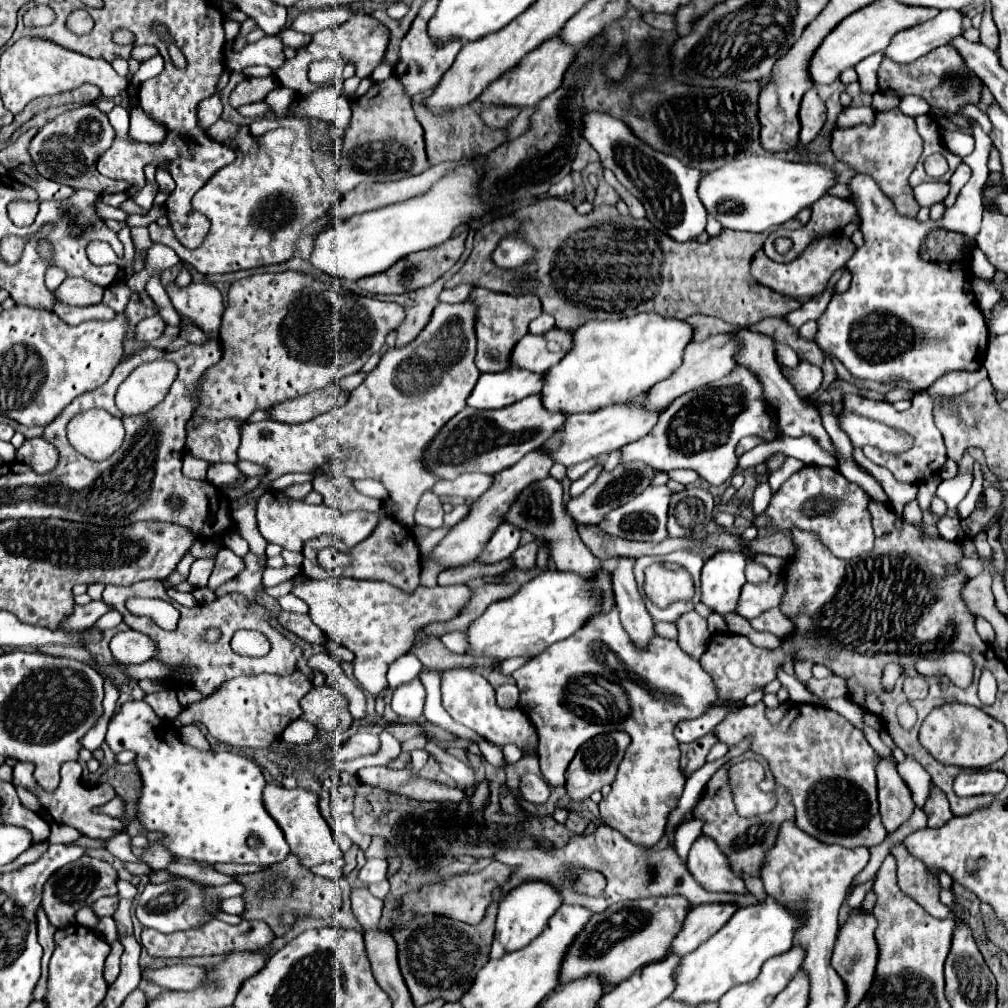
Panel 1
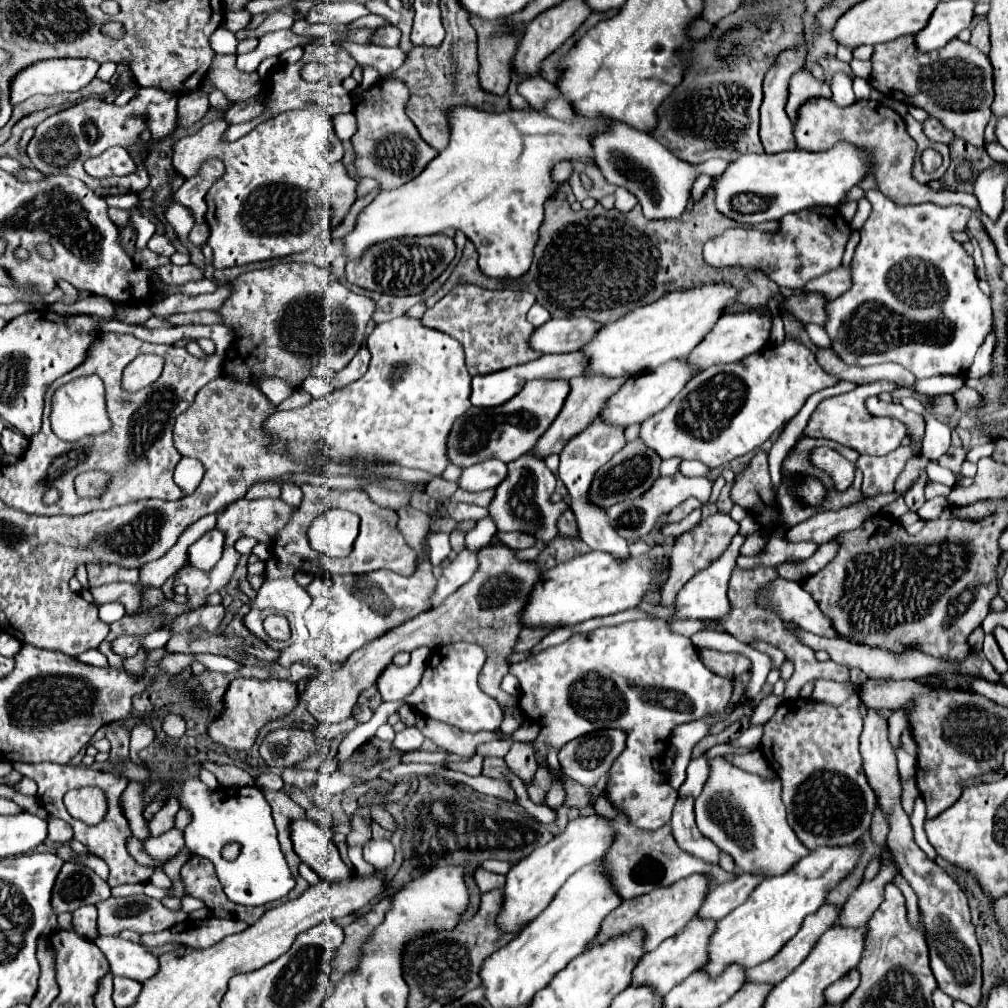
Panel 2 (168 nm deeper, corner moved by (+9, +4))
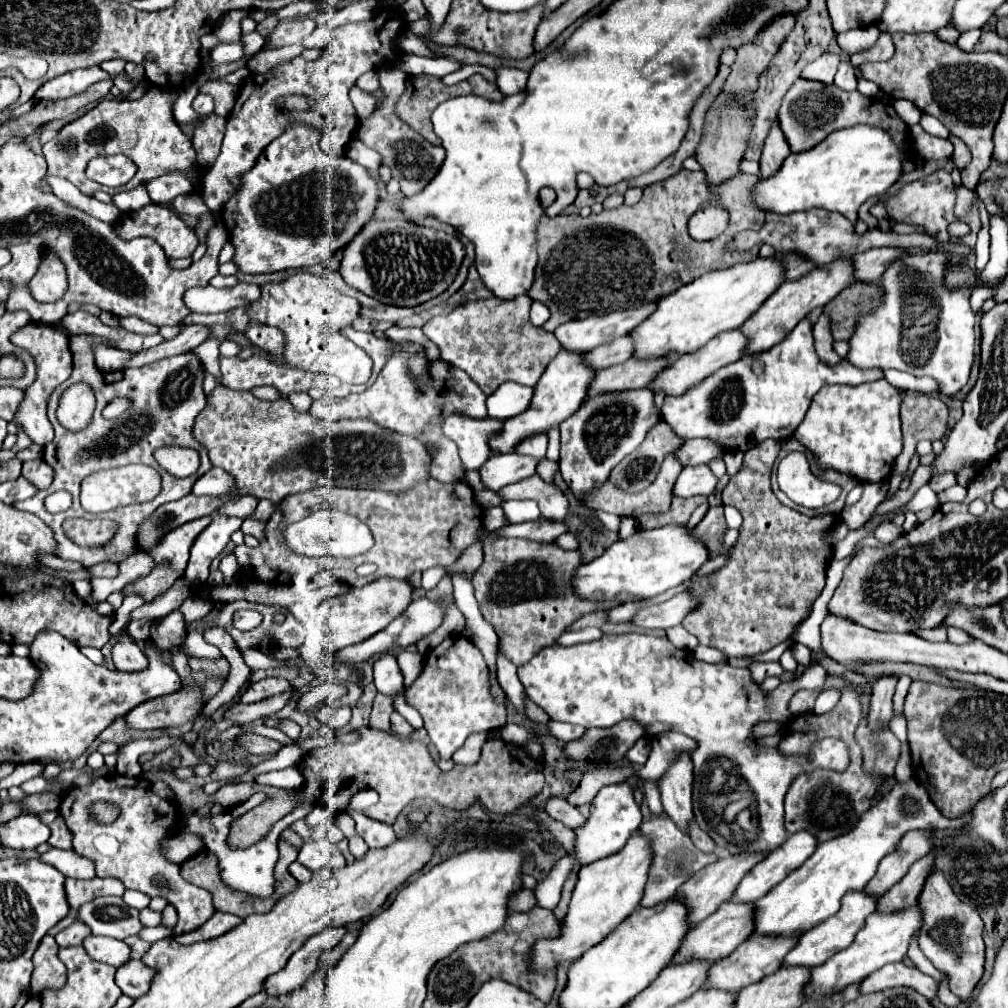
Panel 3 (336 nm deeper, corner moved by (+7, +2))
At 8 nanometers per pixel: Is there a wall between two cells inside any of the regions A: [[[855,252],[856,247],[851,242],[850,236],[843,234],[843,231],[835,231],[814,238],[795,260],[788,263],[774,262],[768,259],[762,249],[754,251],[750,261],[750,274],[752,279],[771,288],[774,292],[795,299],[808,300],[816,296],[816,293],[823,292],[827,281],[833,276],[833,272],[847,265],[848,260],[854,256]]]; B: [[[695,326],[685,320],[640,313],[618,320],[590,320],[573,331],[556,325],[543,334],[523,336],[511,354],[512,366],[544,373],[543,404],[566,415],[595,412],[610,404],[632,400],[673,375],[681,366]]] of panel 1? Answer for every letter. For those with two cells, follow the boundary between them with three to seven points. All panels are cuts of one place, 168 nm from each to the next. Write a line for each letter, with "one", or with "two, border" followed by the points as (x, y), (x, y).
A: one
B: two, border (574, 331), (572, 348), (544, 373)

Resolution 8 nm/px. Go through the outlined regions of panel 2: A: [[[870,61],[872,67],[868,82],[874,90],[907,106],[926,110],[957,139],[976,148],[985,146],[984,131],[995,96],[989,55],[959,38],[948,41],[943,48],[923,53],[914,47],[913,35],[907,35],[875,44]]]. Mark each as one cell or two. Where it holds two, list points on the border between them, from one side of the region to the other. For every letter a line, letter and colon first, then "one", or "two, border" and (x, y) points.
A: one

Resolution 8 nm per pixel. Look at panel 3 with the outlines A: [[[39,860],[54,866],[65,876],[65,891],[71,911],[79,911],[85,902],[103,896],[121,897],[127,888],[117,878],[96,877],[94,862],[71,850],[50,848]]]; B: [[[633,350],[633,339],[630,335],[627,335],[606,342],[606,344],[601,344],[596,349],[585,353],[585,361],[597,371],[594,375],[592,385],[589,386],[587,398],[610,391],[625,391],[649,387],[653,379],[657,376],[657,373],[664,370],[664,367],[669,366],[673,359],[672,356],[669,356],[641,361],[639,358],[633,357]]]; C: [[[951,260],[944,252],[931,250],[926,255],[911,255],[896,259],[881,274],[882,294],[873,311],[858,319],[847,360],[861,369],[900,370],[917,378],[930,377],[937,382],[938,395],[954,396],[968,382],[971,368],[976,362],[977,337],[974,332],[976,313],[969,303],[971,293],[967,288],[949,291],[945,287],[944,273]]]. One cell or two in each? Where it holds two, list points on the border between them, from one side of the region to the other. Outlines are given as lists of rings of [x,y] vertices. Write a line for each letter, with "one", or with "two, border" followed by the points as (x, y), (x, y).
A: two, border (95, 877), (87, 879), (65, 878)
B: two, border (632, 357), (614, 365), (597, 371)
C: one

